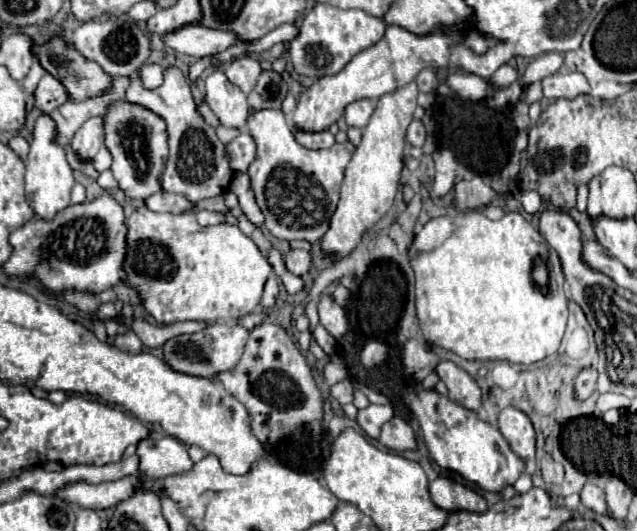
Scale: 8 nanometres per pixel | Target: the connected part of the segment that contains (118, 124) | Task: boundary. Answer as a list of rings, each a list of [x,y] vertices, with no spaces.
[[[124,99],[108,105],[104,113],[104,145],[112,155],[112,173],[118,187],[132,199],[148,199],[160,191],[160,175],[168,159],[168,133],[166,123],[154,111],[136,107]]]

